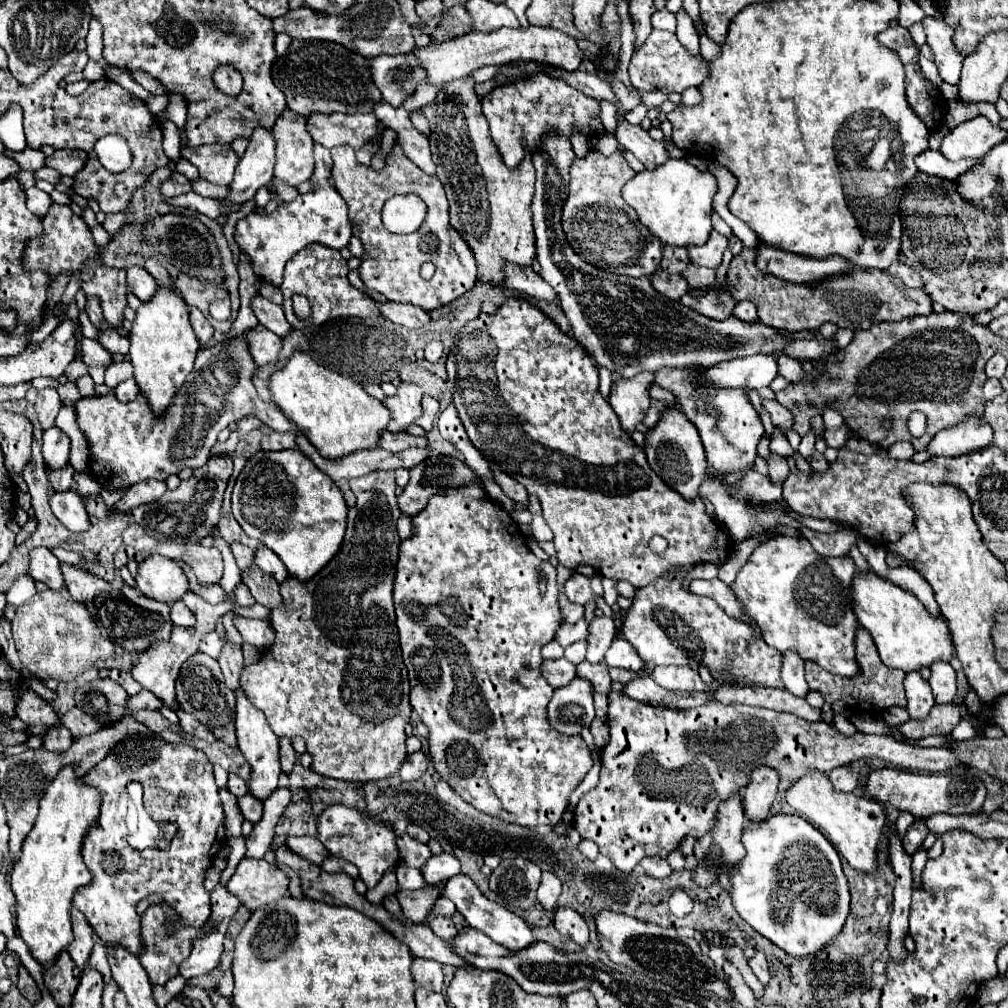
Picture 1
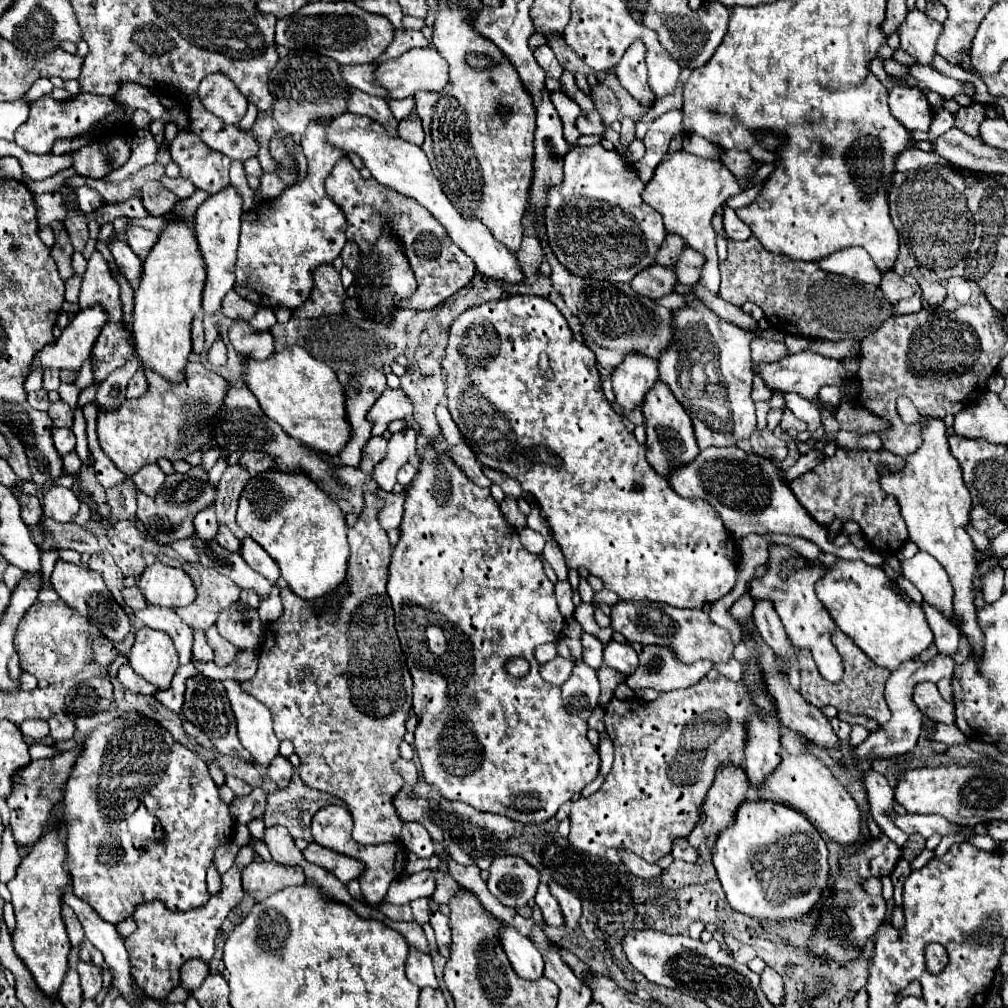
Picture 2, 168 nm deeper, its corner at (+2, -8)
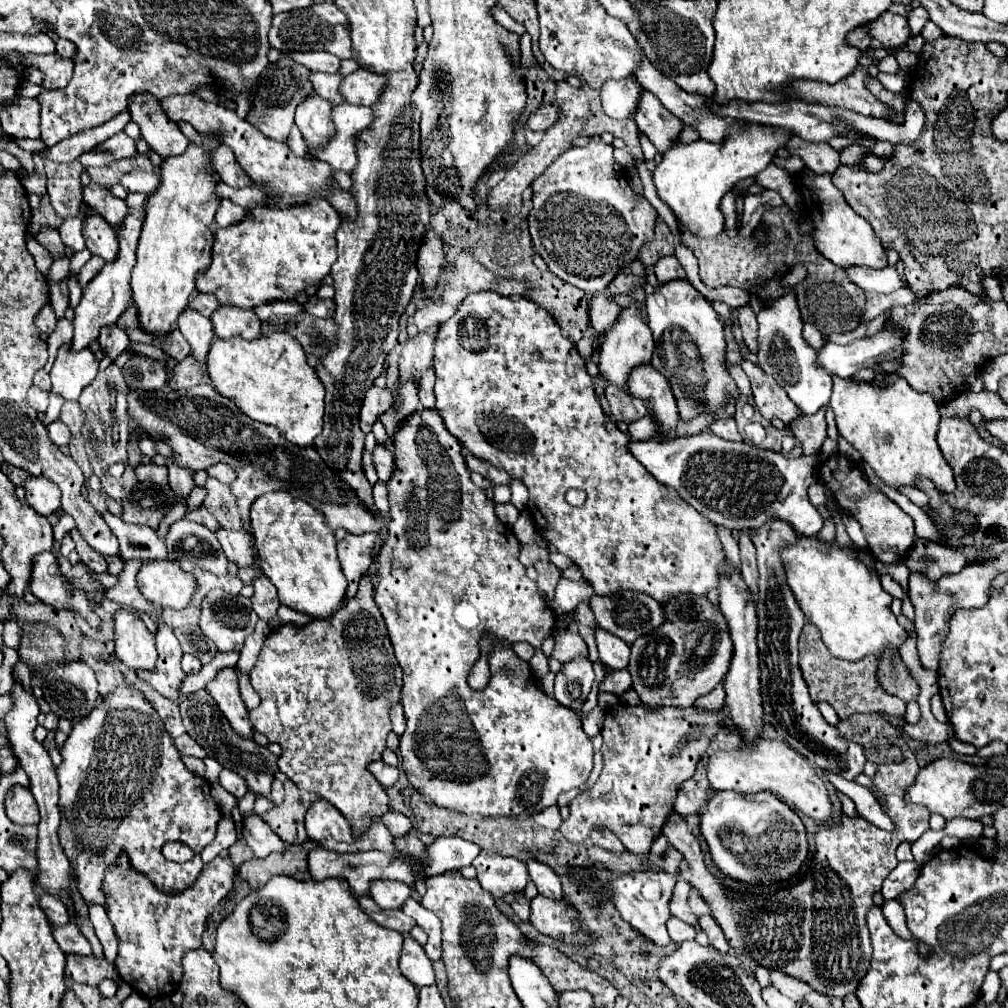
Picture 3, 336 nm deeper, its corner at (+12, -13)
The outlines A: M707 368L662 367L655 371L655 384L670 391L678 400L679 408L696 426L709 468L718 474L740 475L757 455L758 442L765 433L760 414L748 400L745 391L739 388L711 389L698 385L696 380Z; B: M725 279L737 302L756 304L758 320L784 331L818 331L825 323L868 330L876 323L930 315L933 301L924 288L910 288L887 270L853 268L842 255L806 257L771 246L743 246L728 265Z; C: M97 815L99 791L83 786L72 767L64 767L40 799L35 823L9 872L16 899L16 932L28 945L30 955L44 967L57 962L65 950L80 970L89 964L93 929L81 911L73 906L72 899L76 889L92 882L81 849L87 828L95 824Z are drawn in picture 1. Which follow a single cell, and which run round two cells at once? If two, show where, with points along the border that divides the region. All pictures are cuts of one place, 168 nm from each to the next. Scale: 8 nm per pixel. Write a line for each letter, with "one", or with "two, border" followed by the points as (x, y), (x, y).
A: one
B: two, border (759, 245), (755, 264), (791, 282), (810, 283), (852, 268)
C: two, border (72, 905), (69, 911), (72, 939), (67, 945), (67, 949)

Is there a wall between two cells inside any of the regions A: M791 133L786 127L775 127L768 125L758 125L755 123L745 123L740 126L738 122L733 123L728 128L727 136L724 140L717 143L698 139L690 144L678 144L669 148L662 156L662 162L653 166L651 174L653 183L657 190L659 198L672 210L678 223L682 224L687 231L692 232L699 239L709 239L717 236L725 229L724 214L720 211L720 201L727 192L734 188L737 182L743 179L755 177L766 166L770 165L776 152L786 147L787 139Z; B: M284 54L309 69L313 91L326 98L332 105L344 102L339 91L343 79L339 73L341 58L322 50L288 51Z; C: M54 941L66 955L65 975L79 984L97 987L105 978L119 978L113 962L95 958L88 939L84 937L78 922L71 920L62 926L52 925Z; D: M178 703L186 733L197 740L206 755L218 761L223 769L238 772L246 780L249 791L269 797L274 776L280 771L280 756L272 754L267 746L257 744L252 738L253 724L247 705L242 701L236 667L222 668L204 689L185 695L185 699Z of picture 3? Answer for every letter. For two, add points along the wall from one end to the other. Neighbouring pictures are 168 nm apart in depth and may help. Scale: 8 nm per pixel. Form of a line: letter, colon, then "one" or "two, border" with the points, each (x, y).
A: one
B: two, border (310, 71), (324, 71), (338, 73)
C: two, border (65, 954), (79, 955), (92, 955)
D: two, border (204, 688), (230, 725), (240, 735), (251, 737)

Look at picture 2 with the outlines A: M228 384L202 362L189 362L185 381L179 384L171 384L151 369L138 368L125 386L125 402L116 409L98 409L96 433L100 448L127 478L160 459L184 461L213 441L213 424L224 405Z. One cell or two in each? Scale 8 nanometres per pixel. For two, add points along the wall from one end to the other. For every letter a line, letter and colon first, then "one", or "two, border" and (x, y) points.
A: two, border (143, 369), (147, 383), (146, 390), (140, 396), (125, 401)

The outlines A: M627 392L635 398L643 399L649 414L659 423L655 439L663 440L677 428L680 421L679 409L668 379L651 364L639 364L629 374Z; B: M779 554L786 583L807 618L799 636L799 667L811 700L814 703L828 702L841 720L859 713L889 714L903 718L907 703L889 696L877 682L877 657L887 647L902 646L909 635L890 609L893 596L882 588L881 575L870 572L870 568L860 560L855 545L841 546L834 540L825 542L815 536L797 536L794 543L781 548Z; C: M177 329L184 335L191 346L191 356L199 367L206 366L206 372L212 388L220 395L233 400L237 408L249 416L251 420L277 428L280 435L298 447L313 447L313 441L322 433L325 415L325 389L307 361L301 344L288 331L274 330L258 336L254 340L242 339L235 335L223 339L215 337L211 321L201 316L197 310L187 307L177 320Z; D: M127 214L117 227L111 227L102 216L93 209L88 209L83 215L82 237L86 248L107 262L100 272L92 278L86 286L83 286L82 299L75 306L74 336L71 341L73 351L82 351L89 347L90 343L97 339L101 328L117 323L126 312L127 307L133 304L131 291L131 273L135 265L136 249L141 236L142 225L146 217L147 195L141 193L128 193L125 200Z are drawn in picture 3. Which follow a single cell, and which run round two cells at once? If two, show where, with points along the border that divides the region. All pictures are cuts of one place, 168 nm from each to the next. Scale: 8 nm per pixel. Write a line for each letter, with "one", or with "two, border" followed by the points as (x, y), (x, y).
A: one
B: two, border (807, 621), (817, 629), (821, 641), (832, 655), (849, 660), (867, 654), (877, 656)
C: two, border (215, 337), (209, 342), (205, 365)
D: two, border (116, 228), (117, 253), (115, 258), (107, 263)

